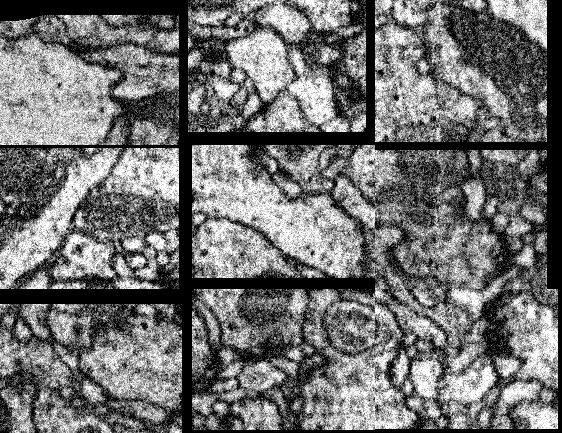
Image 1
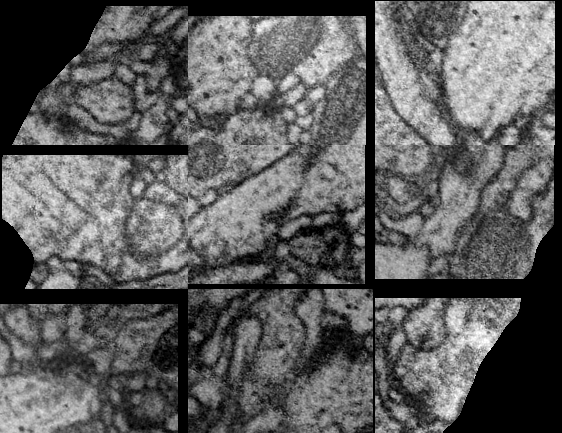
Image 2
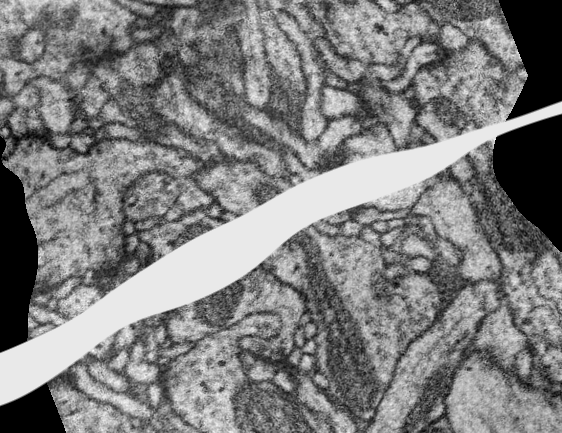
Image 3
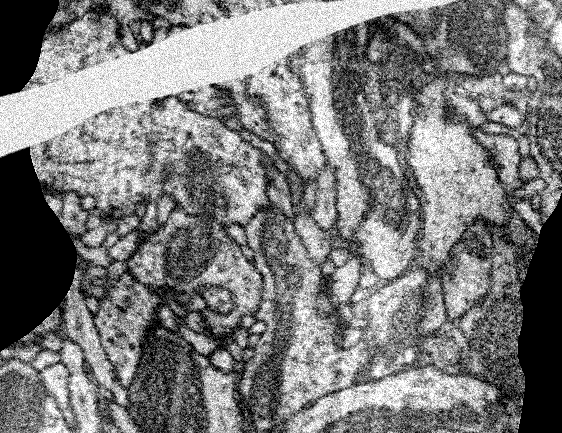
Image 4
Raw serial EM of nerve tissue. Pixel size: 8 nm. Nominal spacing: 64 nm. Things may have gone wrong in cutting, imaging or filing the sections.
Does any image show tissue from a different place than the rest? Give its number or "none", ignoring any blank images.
none

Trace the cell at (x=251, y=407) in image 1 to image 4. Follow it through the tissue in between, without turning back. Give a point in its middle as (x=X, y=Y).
(x=72, y=219)

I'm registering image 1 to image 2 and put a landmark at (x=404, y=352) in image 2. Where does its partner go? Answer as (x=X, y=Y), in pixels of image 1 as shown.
(x=321, y=27)

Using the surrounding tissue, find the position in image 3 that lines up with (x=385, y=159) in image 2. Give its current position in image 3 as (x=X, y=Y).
(x=394, y=289)

